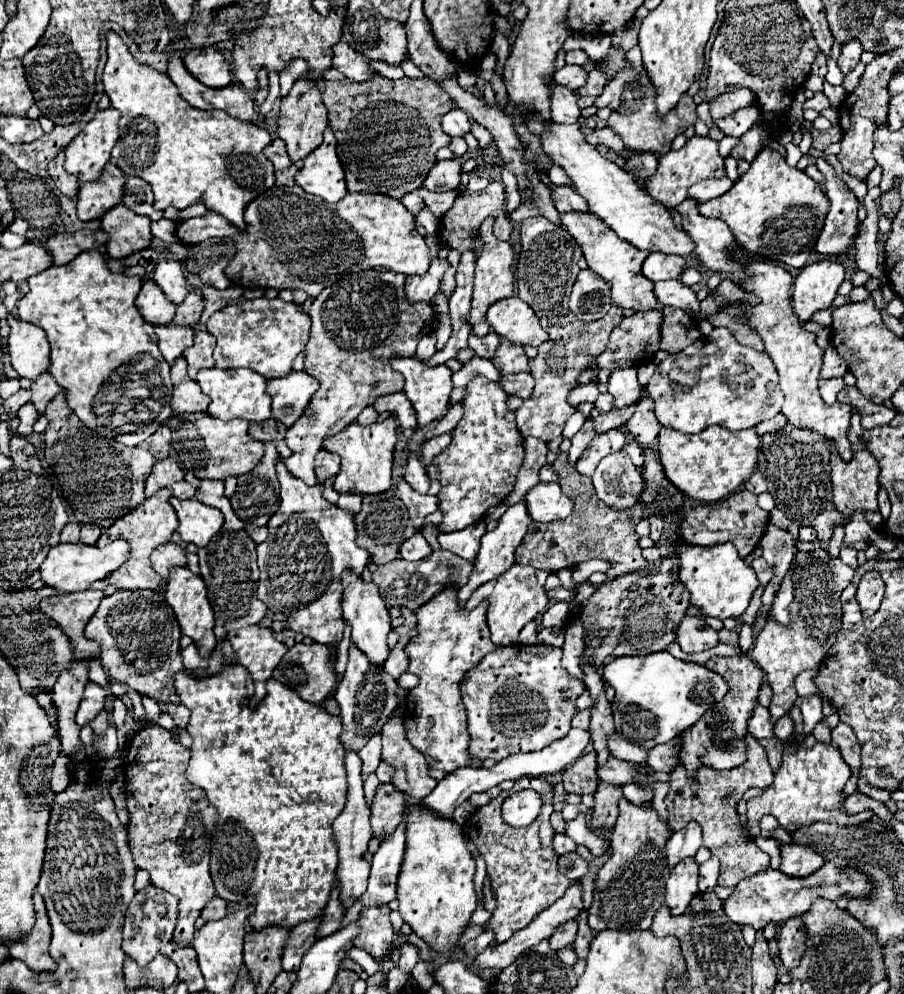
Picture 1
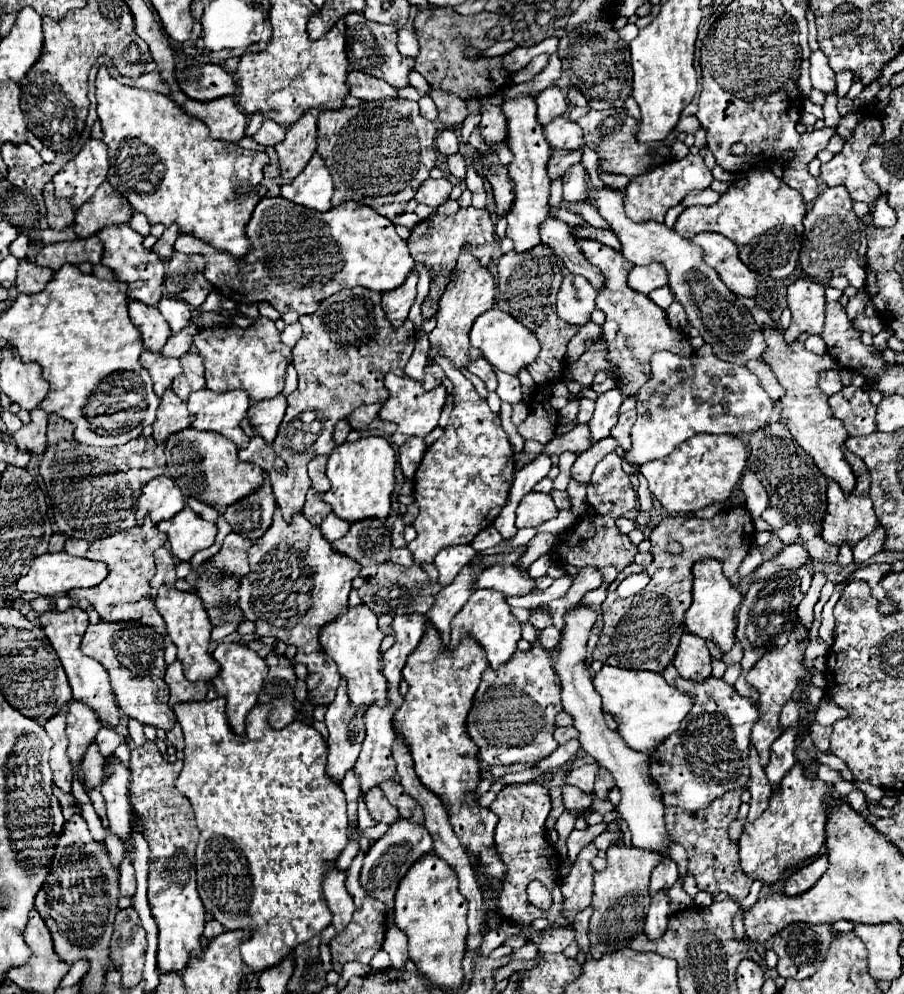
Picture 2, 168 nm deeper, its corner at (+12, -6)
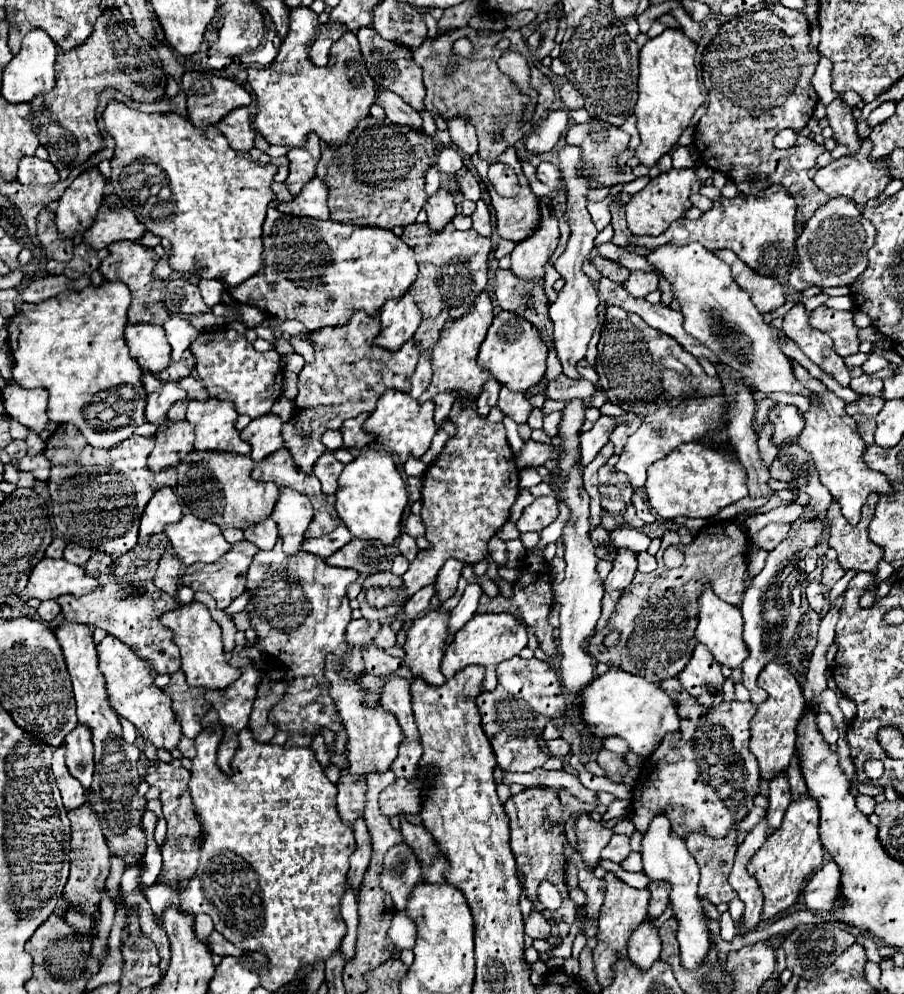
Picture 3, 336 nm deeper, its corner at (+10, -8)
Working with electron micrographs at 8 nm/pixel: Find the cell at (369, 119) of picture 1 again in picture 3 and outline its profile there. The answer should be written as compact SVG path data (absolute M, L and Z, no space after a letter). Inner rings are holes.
M370 116L364 118L358 128L350 134L348 142L340 148L322 148L322 158L316 166L316 176L328 186L328 208L330 220L340 224L352 226L374 226L374 228L394 228L394 226L408 226L416 222L418 212L422 210L424 202L428 200L424 192L424 172L434 164L436 148L428 134L416 132L408 126L384 124Z

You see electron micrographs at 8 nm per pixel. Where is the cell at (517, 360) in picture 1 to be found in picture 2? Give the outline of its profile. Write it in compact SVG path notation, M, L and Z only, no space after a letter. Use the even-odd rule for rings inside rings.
M494 368L494 372L496 372L496 376L498 376L496 394L500 396L500 400L510 402L510 404L522 402L522 390L520 390L520 380L518 380L518 376L510 376L510 374L498 372L496 368Z

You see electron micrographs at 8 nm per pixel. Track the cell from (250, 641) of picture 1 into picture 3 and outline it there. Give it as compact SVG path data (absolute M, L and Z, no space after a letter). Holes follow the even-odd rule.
M234 656L230 660L232 666L238 666L242 670L242 676L228 688L224 690L206 690L204 698L208 700L208 704L212 704L212 708L218 712L220 716L220 724L224 728L224 738L218 746L218 766L224 774L232 774L232 768L230 768L230 760L234 756L234 750L238 748L238 732L242 728L248 726L248 720L250 720L250 714L252 714L252 704L254 704L254 698L256 698L256 690L258 690L258 684L260 684L260 672L252 666L252 662L248 658L242 658L242 656Z

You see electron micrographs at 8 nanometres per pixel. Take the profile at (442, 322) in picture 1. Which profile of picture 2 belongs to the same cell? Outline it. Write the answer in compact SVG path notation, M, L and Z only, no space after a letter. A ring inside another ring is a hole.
M434 356L432 362L440 364L454 382L454 410L444 436L426 450L414 478L420 514L412 524L418 536L408 548L416 564L434 562L434 556L446 546L470 544L500 514L514 480L514 452L500 426L500 416L490 410L488 402L478 396L474 384L450 360Z

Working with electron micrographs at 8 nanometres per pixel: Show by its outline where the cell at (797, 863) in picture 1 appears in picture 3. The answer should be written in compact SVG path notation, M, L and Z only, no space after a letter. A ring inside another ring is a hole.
M826 862L806 884L802 892L802 900L810 910L830 912L832 908L840 908L846 900L840 898L840 868L836 862Z

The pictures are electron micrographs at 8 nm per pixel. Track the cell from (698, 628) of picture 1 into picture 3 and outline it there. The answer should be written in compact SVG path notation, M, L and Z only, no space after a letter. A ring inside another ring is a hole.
M698 644L688 666L678 674L682 688L706 708L722 702L724 674L704 644Z

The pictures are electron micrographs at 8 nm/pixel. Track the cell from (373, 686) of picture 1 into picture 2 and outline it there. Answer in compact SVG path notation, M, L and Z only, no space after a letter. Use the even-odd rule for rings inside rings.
M340 680L336 698L328 706L324 718L330 732L326 772L338 782L344 778L346 770L354 768L358 760L360 746L366 736L364 718L366 714L358 716L358 712L354 712L354 704L350 704L350 698L346 696L346 680Z

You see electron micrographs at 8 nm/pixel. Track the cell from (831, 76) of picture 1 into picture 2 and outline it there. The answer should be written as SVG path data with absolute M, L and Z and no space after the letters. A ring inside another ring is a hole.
M828 92L828 94L826 94L826 102L824 102L824 106L822 106L826 126L838 126L840 118L842 118L842 116L840 116L840 112L836 110L836 102L838 102L836 92Z

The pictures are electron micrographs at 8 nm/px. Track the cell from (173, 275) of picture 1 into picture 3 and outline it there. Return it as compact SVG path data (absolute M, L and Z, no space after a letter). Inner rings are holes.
M172 316L166 324L164 324L168 342L172 346L172 360L180 360L182 352L190 348L190 344L194 342L194 338L200 334L196 328L190 326L186 316Z

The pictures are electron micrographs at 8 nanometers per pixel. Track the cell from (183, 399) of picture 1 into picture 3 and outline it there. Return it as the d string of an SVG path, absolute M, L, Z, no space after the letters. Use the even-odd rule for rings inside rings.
M186 420L168 422L166 430L156 434L156 446L148 456L148 468L152 470L152 474L158 474L166 468L176 468L192 450L194 450L192 424L188 424Z

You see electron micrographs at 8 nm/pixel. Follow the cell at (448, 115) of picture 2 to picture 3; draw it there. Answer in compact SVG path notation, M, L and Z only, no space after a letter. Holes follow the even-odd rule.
M452 118L448 122L448 132L452 136L452 142L468 156L472 158L478 152L478 138L476 138L476 130L470 122L462 120L462 118Z

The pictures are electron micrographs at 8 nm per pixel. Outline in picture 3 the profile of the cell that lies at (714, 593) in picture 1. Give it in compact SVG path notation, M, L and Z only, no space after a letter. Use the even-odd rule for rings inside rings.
M712 588L704 590L702 598L700 598L700 622L698 622L698 642L706 644L708 650L714 654L714 658L728 666L728 668L742 668L744 658L748 658L748 648L744 646L742 640L742 628L744 628L744 620L740 614L738 606L732 606L728 602L722 602L718 596L714 596Z

